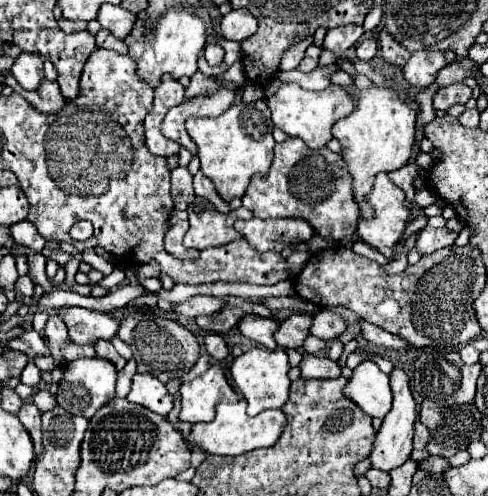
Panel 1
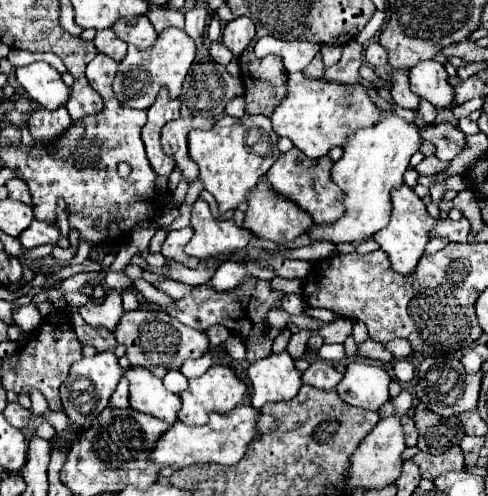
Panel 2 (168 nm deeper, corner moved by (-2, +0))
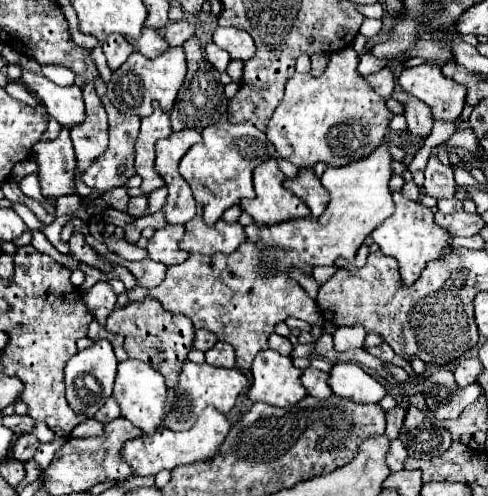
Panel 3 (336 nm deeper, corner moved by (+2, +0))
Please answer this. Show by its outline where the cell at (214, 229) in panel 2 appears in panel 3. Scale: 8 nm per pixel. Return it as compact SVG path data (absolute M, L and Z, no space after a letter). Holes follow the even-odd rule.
M196 205L196 217L186 223L186 235L182 249L188 253L234 253L246 241L244 227L240 223L224 223L222 219L214 225L202 221L202 205Z

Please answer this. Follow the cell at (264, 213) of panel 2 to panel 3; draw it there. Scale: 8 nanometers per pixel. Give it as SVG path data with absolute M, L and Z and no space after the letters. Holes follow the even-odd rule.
M276 159L266 161L254 169L254 199L242 199L240 207L258 225L276 225L310 215L310 209L288 189L282 187L284 173L278 169Z

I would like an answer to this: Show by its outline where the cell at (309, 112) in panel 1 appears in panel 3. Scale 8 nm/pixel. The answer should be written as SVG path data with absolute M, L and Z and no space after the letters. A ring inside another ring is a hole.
M346 47L338 53L332 53L330 63L320 77L312 77L310 73L294 73L288 79L286 95L282 103L276 107L266 129L266 135L280 157L288 159L296 167L314 167L318 161L324 161L328 165L348 165L348 161L372 153L374 145L378 145L378 141L382 141L382 137L388 135L388 123L392 119L392 113L384 105L384 97L376 95L374 89L366 85L362 75L358 75L356 65L356 51L352 47Z

